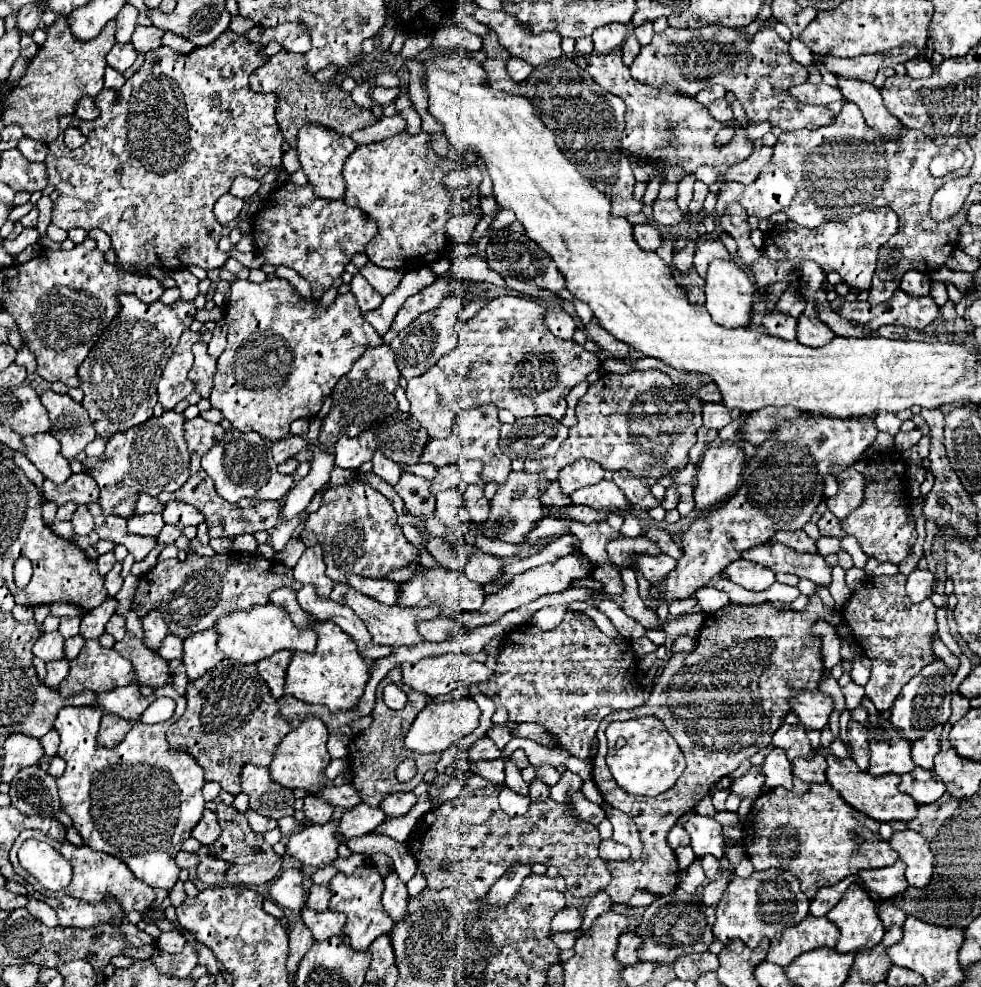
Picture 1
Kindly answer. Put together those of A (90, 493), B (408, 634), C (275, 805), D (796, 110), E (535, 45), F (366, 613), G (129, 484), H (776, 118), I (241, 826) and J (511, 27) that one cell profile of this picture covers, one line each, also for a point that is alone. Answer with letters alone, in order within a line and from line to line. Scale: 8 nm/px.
A
B F
C
D H
E J
G
I

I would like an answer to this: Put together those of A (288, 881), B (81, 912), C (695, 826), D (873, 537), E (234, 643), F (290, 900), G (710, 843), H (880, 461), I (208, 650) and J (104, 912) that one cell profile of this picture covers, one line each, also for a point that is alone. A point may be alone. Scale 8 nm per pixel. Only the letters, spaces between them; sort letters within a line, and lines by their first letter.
A F
B J
C G
D H
E
I

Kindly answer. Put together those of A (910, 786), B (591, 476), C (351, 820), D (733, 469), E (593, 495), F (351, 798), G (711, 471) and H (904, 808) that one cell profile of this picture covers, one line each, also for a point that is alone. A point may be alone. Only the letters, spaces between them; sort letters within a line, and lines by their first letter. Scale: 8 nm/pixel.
A
B
C
D G
E
F
H

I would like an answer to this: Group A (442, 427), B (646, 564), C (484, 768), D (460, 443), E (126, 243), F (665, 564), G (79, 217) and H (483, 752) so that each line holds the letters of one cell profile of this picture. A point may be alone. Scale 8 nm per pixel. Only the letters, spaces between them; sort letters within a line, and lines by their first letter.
A
B F
C
D
E G
H

